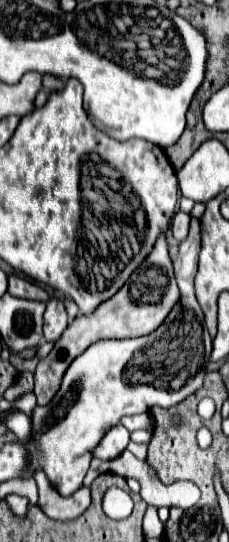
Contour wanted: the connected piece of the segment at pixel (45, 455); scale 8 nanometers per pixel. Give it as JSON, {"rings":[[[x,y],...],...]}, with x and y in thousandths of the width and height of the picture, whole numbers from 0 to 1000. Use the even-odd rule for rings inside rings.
{"rings":[[[843,402],[825,435],[790,446],[782,465],[755,476],[764,517],[790,539],[790,554],[764,561],[773,583],[755,594],[721,590],[677,613],[616,624],[441,627],[310,668],[231,745],[153,749],[135,764],[135,812],[109,819],[127,845],[109,878],[144,878],[162,867],[188,867],[223,897],[266,908],[266,915],[310,915],[354,900],[406,845],[406,827],[493,786],[520,782],[537,768],[616,764],[668,749],[747,753],[878,716],[895,697],[886,653],[904,675],[921,657],[921,620],[895,605],[886,572],[843,531],[860,472],[869,406]],[[747,598],[755,605],[773,601],[764,616],[738,605]]]}

